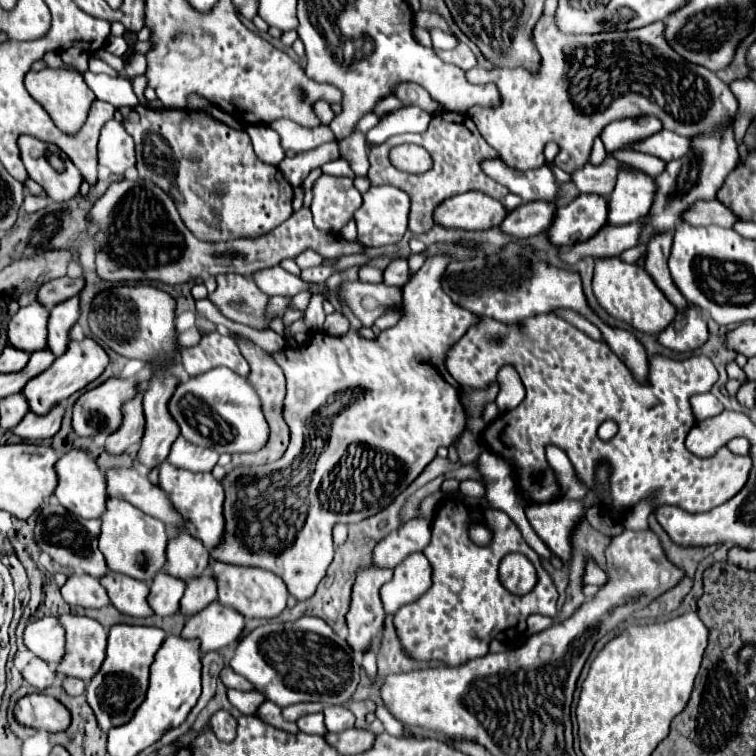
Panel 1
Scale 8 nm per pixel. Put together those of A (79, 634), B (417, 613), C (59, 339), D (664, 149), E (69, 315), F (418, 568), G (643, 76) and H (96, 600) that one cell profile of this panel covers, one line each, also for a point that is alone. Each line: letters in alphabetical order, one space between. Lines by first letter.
A
B
C E
D
F
G
H

